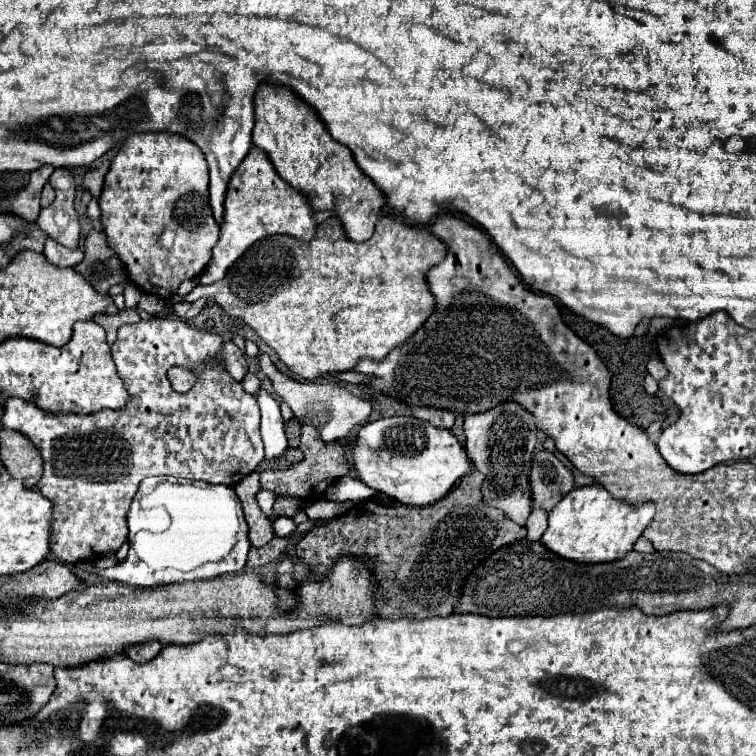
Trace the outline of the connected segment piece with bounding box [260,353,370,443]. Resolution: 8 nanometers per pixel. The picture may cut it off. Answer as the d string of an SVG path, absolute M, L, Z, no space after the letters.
M266 353L260 355L260 371L272 381L278 399L288 403L288 407L292 409L294 417L300 419L304 425L316 427L316 431L320 433L322 441L326 441L326 443L344 439L348 435L348 431L352 431L356 425L362 425L368 419L368 415L370 415L370 403L368 401L362 401L362 399L350 395L346 389L342 389L338 385L294 381L288 375L280 373Z

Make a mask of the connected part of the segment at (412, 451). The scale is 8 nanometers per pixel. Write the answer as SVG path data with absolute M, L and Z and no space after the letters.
M386 417L364 425L356 435L352 463L362 483L412 507L440 501L458 479L474 469L452 431L434 429L416 417Z

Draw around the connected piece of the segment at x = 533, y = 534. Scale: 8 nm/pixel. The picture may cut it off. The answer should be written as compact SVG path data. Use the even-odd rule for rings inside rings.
M536 509L536 511L532 511L530 513L530 517L528 517L528 521L526 521L526 541L528 543L536 543L536 541L540 541L540 537L542 537L542 533L546 531L546 523L548 521L548 513L546 511L542 511L542 509Z

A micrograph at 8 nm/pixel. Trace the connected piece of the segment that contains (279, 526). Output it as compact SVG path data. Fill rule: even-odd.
M280 515L280 517L276 517L274 519L274 533L278 535L278 537L290 537L294 531L296 531L296 523L288 517L288 515Z

